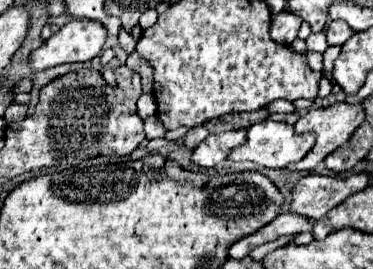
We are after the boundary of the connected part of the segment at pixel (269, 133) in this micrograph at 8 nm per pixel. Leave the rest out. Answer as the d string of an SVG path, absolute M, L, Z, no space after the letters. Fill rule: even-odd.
M266 120L260 124L252 124L246 132L246 144L242 144L240 148L232 150L228 154L228 160L236 160L236 162L256 162L258 166L264 168L284 168L292 162L298 162L304 158L304 154L312 148L312 134L296 134L292 130L292 126L284 124L284 122L274 122L274 120Z

